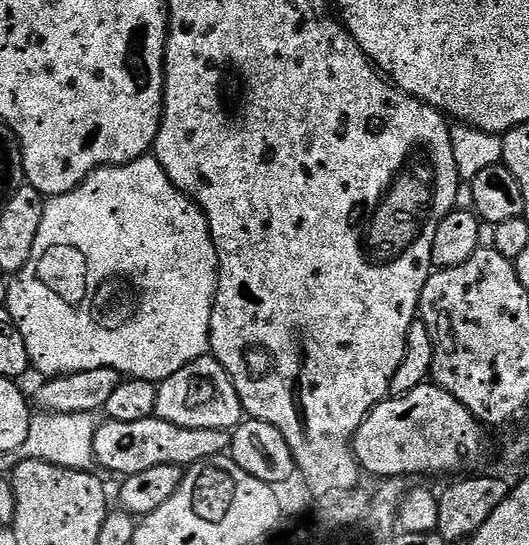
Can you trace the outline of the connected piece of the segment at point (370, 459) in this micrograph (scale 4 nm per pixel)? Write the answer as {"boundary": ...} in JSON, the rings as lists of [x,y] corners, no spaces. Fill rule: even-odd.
{"boundary":[[[435,384],[414,388],[401,398],[388,398],[375,406],[364,418],[352,439],[352,452],[365,475],[377,474],[377,479],[408,478],[412,474],[448,474],[463,466],[472,466],[484,454],[484,434],[480,421],[454,396]]]}

